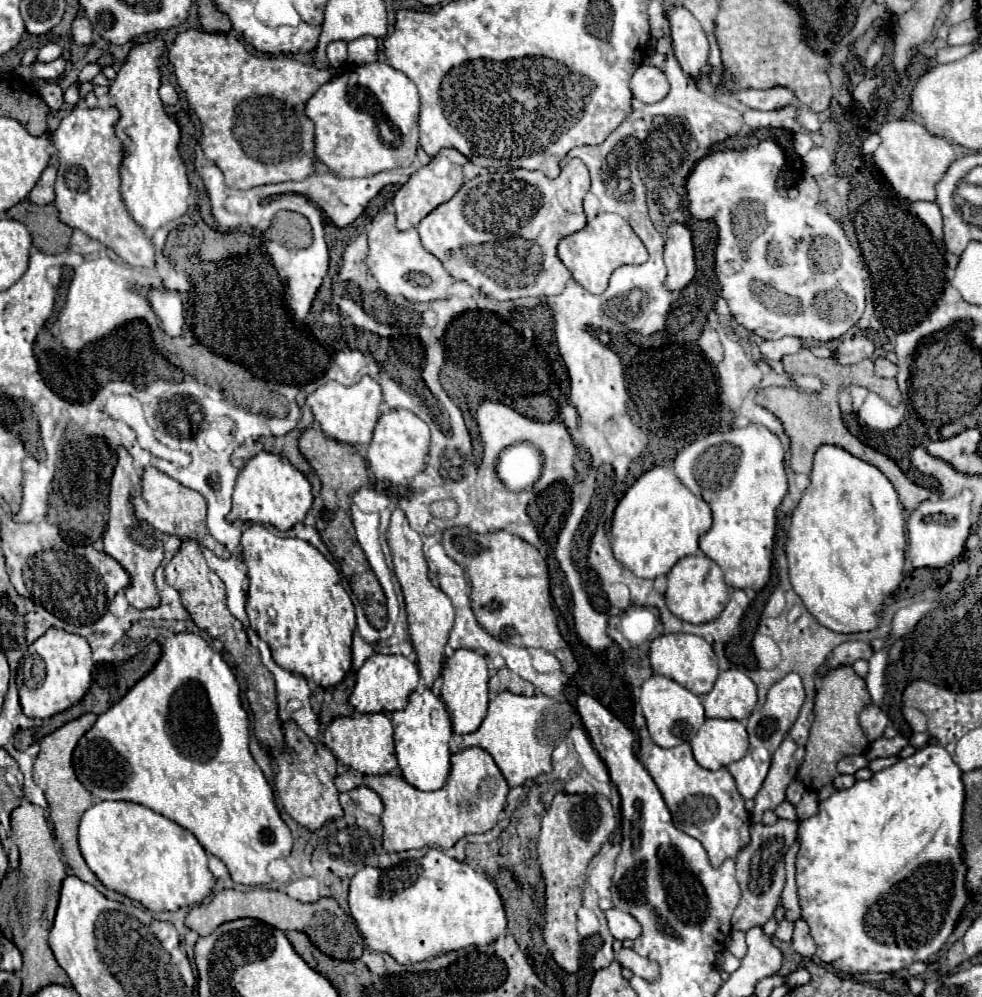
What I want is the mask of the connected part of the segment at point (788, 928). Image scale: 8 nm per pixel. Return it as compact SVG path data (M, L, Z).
M782 918L782 920L778 922L778 930L776 930L774 936L776 936L778 940L786 940L786 942L790 942L790 940L792 940L792 932L794 932L794 922Z

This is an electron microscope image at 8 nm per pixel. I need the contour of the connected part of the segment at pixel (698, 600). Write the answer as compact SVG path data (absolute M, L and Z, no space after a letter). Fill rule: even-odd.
M704 554L686 556L668 572L668 590L666 604L674 616L684 622L702 624L720 616L724 606L728 604L728 586L724 582L724 574L720 566Z

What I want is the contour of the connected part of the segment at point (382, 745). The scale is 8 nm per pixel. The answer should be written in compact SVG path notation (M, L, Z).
M378 712L378 714L334 718L330 724L326 724L322 732L322 742L334 752L338 762L350 766L360 774L388 774L398 766L392 734L394 728L390 724L388 714Z

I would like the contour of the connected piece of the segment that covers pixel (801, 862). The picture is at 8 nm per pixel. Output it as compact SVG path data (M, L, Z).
M926 744L924 748L916 750L912 756L898 760L894 766L876 772L870 780L858 780L848 790L838 790L830 798L818 804L818 812L800 822L798 838L800 850L796 856L796 884L798 884L798 898L802 908L802 920L808 922L810 934L818 946L816 958L824 964L830 964L838 972L848 974L866 974L866 972L896 972L908 970L912 962L928 962L936 958L944 942L956 928L958 918L966 906L966 888L964 876L966 866L960 856L960 830L962 830L962 810L964 810L964 782L962 770L952 762L952 756L940 744Z

